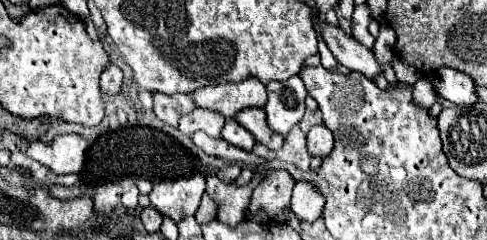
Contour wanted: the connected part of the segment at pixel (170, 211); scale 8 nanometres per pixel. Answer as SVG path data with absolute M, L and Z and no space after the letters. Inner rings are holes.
M199 174L193 178L155 182L149 200L161 214L179 222L183 216L195 214L203 192L205 192L205 178Z

